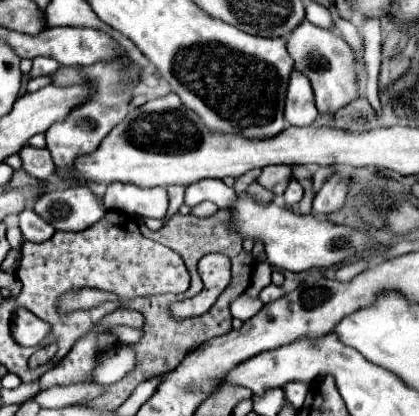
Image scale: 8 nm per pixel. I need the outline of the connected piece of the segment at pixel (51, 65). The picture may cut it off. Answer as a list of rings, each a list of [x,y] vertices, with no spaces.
[[[37,56],[37,58],[33,58],[33,68],[31,68],[29,76],[31,76],[31,78],[49,76],[49,74],[53,74],[59,66],[61,66],[61,64],[59,64],[57,60],[49,58],[49,56]]]

